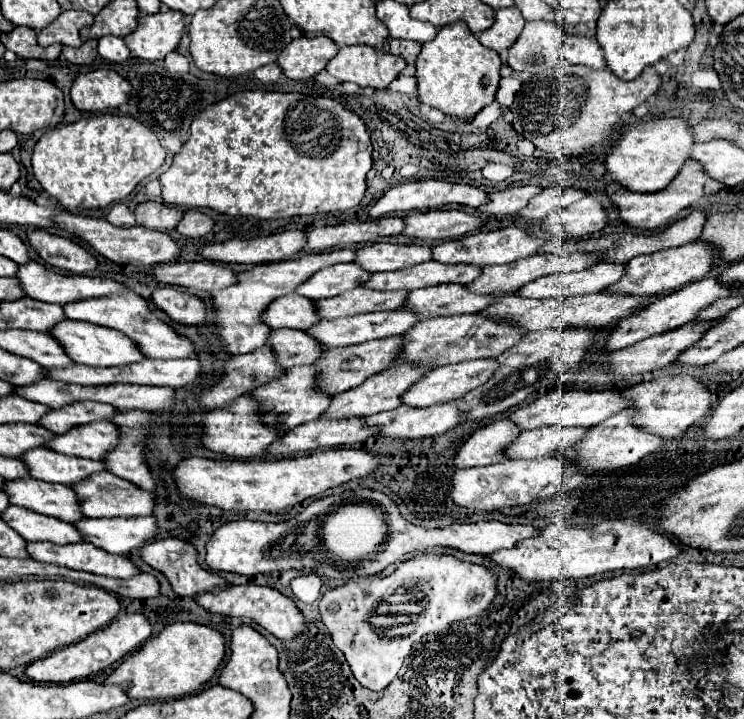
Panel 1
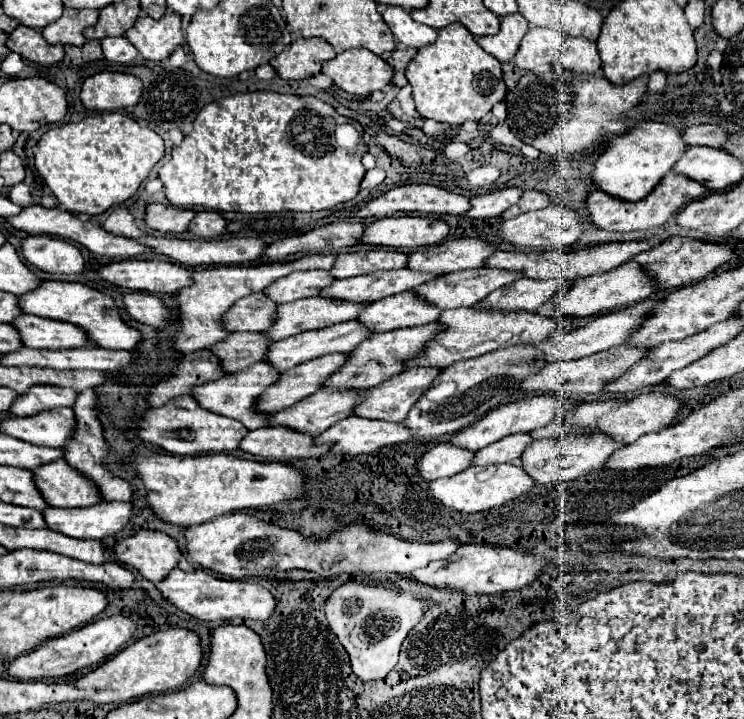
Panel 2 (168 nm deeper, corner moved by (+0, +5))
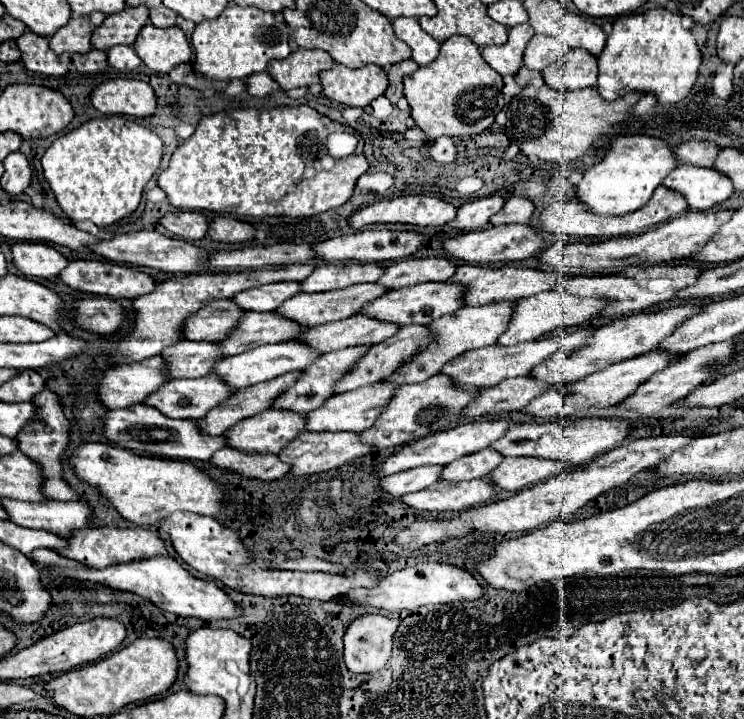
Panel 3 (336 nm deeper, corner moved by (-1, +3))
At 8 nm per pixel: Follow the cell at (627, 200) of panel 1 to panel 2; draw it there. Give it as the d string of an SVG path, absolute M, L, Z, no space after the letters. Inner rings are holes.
M667 172L667 176L663 176L663 180L655 186L655 190L639 200L639 202L625 202L625 200L615 200L611 196L607 196L601 190L591 190L587 196L587 210L591 214L591 220L597 228L603 230L617 230L617 232L631 232L631 230L645 230L651 226L663 226L673 214L677 214L679 210L683 210L691 200L695 198L703 198L707 196L707 188L703 188L701 184L685 178L685 176L677 176L677 172Z

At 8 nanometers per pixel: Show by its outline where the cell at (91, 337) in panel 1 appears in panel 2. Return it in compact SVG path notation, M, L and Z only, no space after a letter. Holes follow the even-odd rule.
M23 314L19 320L13 320L15 328L19 328L19 336L23 336L23 344L27 348L47 348L47 350L61 350L61 348L81 348L81 346L95 346L87 334L65 322L57 320L43 320L39 316Z

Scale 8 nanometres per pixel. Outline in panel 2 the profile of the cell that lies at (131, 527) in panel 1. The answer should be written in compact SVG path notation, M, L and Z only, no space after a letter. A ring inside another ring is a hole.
M99 502L87 508L71 508L71 510L69 508L47 508L47 512L43 512L43 518L49 530L61 532L65 536L103 540L109 534L121 532L123 526L127 526L131 514L133 514L133 506L129 502Z

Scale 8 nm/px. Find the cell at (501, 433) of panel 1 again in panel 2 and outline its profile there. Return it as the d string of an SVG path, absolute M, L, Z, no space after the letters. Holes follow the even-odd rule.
M437 444L429 448L415 464L417 464L417 474L431 482L437 478L447 478L453 476L465 468L471 466L473 454L463 448L455 448L449 444Z

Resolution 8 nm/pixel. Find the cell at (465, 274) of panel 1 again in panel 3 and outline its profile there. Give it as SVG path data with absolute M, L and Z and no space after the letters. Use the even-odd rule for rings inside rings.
M372 282L372 284L354 284L354 286L348 286L348 288L342 288L342 290L328 290L328 292L314 292L314 294L298 294L296 298L290 298L288 302L284 302L284 306L280 306L278 314L298 322L298 324L306 324L306 326L318 326L318 324L326 324L326 322L334 322L334 320L342 320L342 318L348 318L356 312L362 310L362 306L366 306L368 302L380 298L382 294L386 294L388 288L380 286L378 282Z

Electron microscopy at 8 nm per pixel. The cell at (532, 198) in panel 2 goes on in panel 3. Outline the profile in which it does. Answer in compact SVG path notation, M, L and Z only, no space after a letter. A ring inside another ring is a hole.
M508 198L504 208L500 210L500 214L494 214L490 218L490 222L496 226L500 224L522 224L522 222L530 222L534 214L534 204L528 198Z

